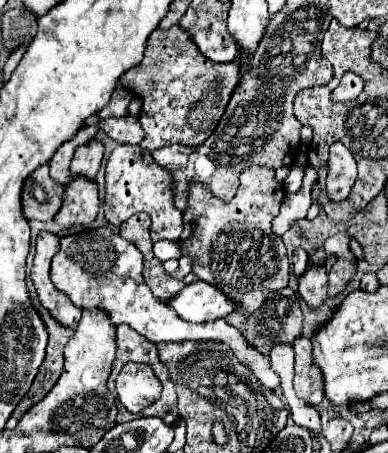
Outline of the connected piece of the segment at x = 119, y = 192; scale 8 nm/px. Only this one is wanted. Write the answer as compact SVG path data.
M121 144L107 160L107 194L105 194L105 218L113 226L123 224L137 212L147 212L151 216L151 240L171 240L177 242L183 232L183 216L173 206L171 182L173 178L159 164L155 164L149 150L141 146Z

